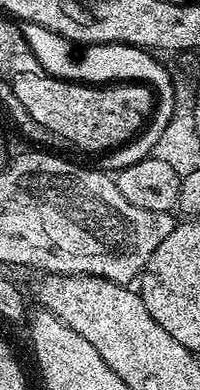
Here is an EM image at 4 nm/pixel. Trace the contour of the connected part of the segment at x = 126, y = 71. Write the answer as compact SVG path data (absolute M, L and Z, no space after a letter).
M23 22L23 35L33 48L33 56L37 56L40 71L52 74L55 78L66 78L68 82L80 84L146 84L151 87L155 97L163 94L163 102L171 102L175 97L176 83L171 83L171 74L158 62L154 53L142 50L139 46L124 46L122 42L107 42L104 46L94 44L79 45L57 32L49 32L49 28L41 28L41 24Z

